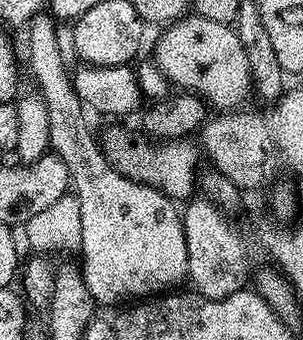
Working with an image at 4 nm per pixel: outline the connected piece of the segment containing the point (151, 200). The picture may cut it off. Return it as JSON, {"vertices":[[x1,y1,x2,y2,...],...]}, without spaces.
{"vertices":[[33,22,23,32,24,44,18,47,18,55,21,60,28,59,28,69,36,81,35,88,45,101,46,114,49,117,49,148,66,165,71,190,75,192,81,206,82,231,78,256,80,271,84,274,83,290,97,304,105,303,106,306,112,307,115,303,124,305,141,297,152,297,157,293,179,288,176,286,182,281,185,282,188,273,188,246,184,236,184,221,177,204,157,187,148,187,144,183,127,179,109,163,107,155,98,146,98,141,96,145,95,137,88,132,88,127,84,124,86,108,72,88,70,71,64,68,56,31,50,24,40,22]]}

